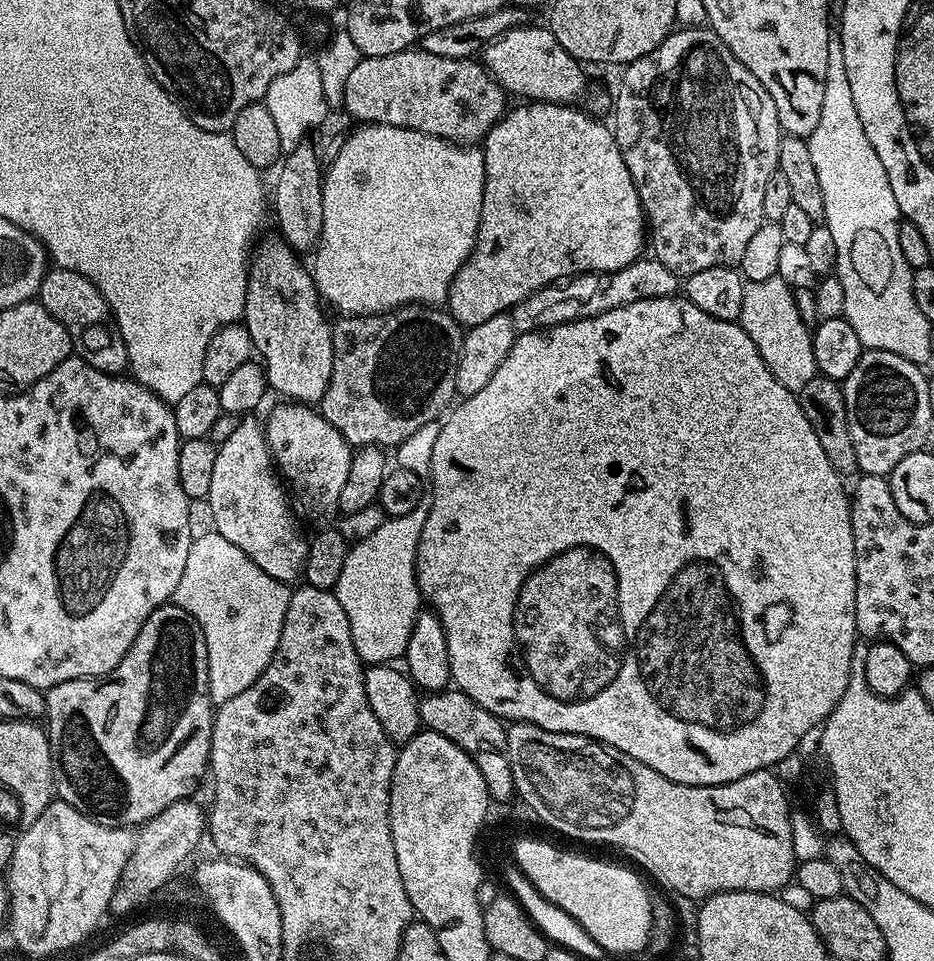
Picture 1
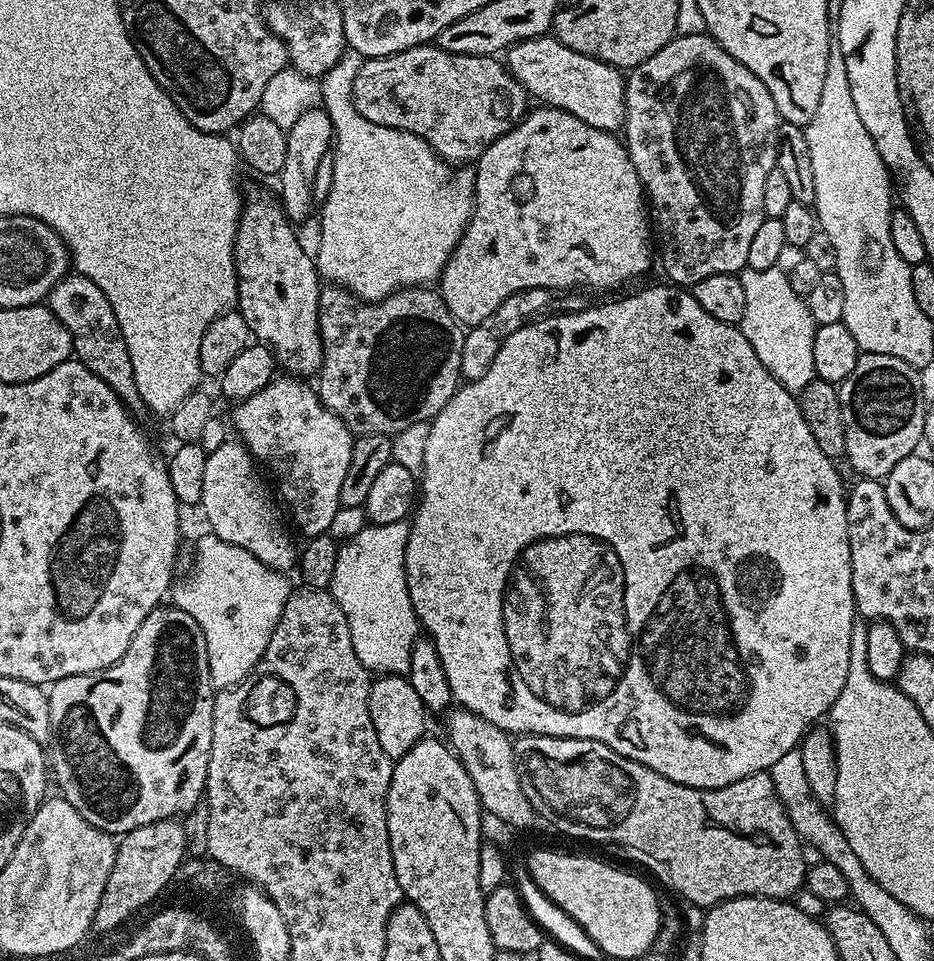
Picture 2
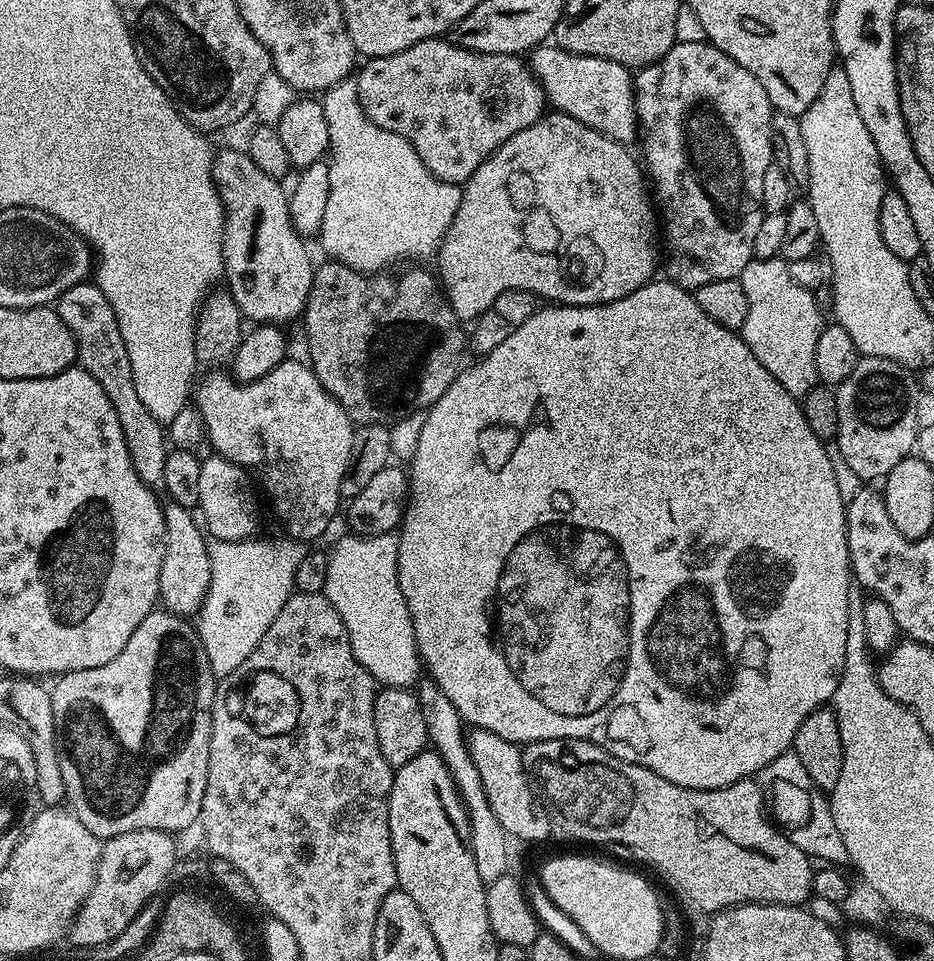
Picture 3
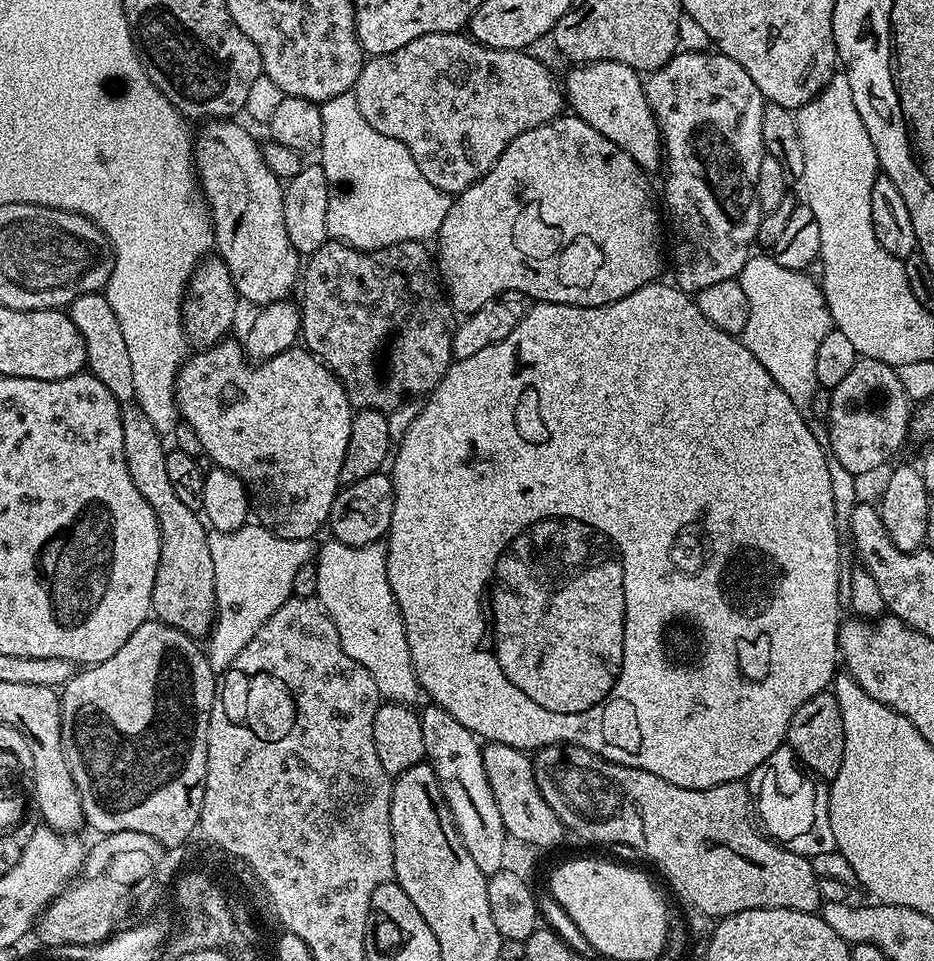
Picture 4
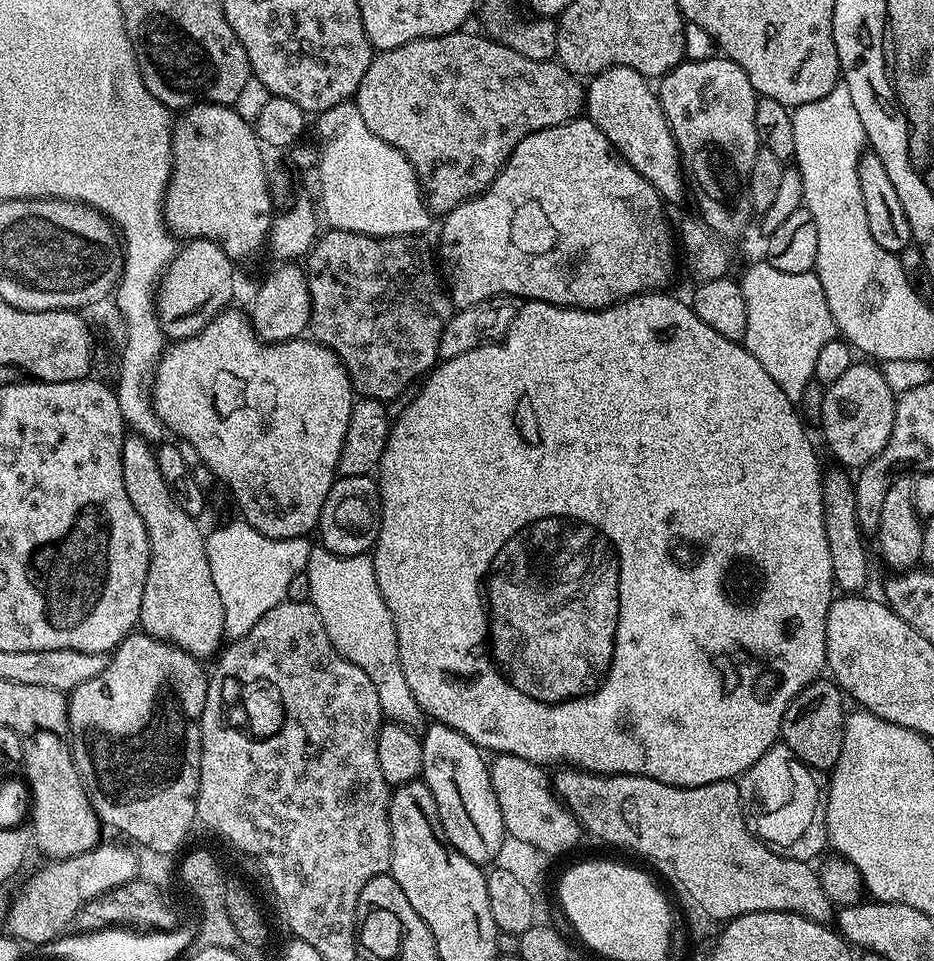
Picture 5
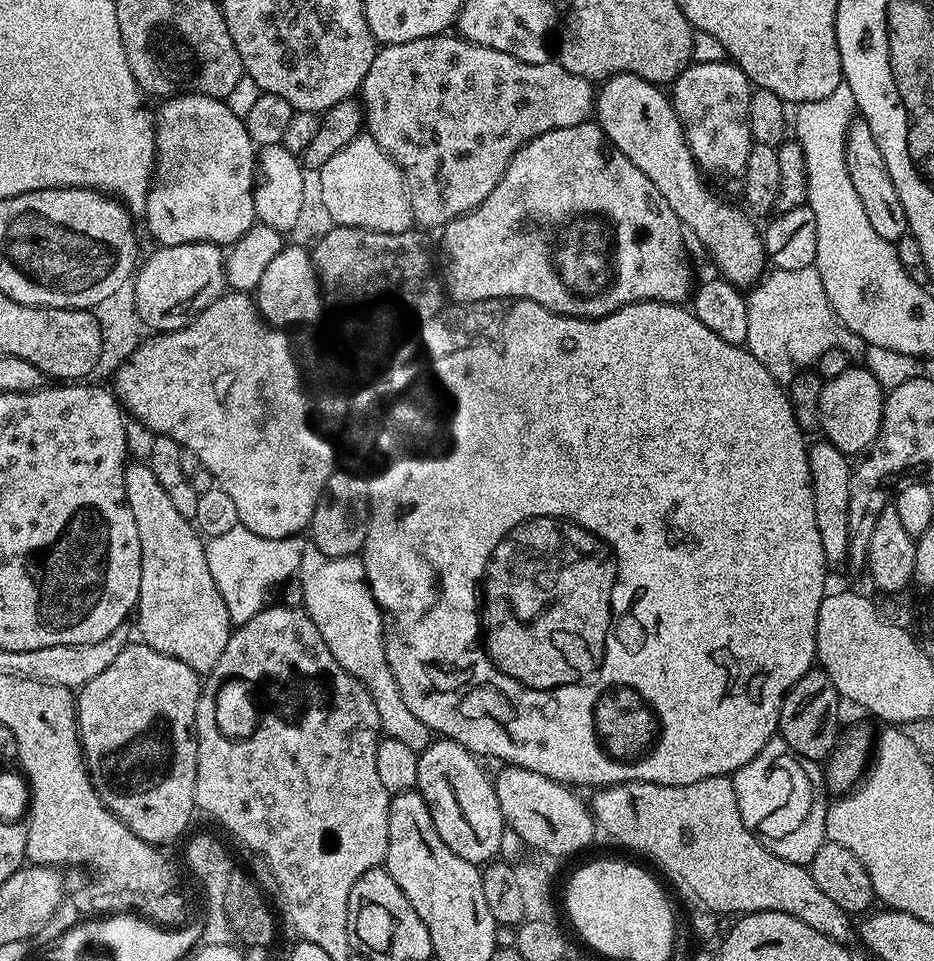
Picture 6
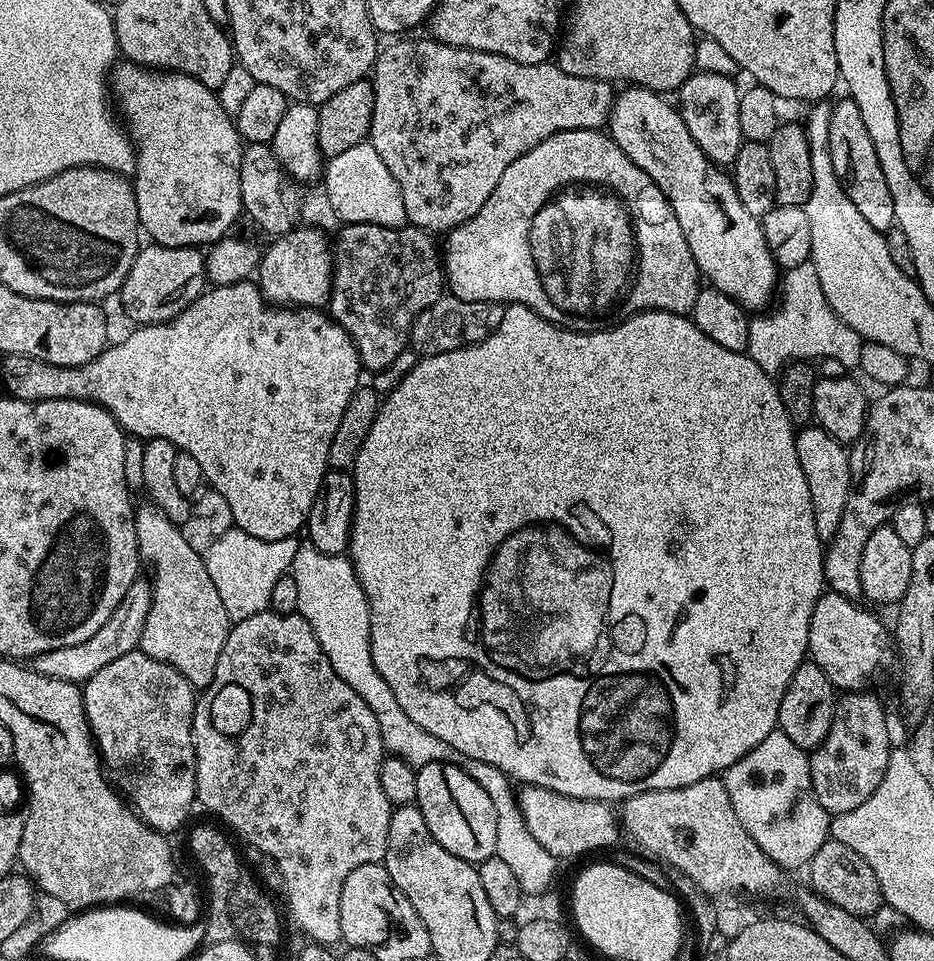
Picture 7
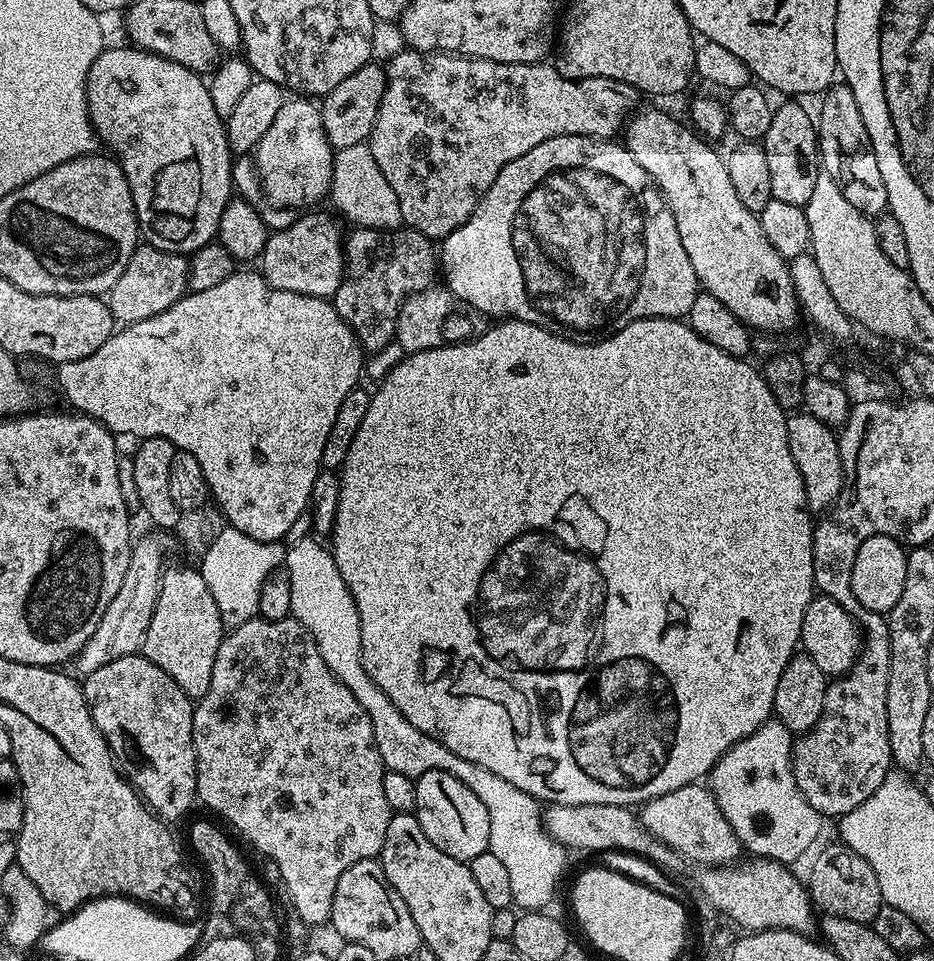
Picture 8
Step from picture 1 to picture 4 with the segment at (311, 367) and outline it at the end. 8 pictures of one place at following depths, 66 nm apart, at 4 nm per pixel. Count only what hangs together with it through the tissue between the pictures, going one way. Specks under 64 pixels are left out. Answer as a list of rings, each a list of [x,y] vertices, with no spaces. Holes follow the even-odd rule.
[[[235,119],[226,120],[210,120],[203,125],[204,128],[194,136],[194,167],[198,173],[198,187],[207,203],[208,211],[212,217],[212,235],[214,237],[214,248],[221,260],[226,262],[226,266],[230,270],[230,278],[234,278],[234,286],[237,293],[241,297],[244,296],[248,300],[260,300],[261,305],[273,304],[279,300],[287,299],[293,294],[292,287],[297,287],[298,281],[302,276],[302,257],[296,248],[290,242],[290,238],[286,234],[286,222],[284,221],[284,184],[272,171],[270,166],[266,166],[266,158],[264,157],[264,149],[256,140],[243,128],[242,125],[236,124]]]

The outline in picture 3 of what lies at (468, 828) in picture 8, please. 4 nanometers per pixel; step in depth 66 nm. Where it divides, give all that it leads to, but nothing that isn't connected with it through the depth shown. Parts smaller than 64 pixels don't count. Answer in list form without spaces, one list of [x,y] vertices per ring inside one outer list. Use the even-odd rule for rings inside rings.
[[[430,678],[421,679],[417,683],[416,693],[422,708],[422,718],[425,719],[429,743],[452,772],[456,788],[468,810],[469,844],[472,847],[475,865],[478,866],[478,876],[487,885],[509,873],[504,845],[506,833],[502,830],[497,818],[494,817],[494,812],[490,810],[485,791],[482,789],[482,780],[478,775],[478,768],[474,766],[474,760],[470,757],[466,728],[458,710],[454,709],[450,698],[442,693],[442,690]]]

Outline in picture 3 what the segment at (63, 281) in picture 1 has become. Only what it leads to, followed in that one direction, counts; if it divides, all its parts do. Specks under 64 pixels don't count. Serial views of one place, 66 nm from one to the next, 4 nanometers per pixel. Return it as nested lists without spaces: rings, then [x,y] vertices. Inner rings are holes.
[[[85,282],[70,286],[70,290],[63,292],[55,301],[54,307],[58,318],[62,318],[70,334],[74,334],[79,367],[84,368],[86,374],[102,386],[102,390],[106,390],[106,398],[110,398],[110,406],[114,406],[118,414],[118,426],[122,426],[122,434],[130,450],[130,462],[138,478],[142,478],[144,485],[150,489],[163,489],[166,458],[170,451],[166,443],[166,428],[158,422],[158,418],[154,418],[154,414],[150,414],[150,410],[146,410],[142,398],[138,398],[134,370],[130,370],[130,354],[126,354],[126,342],[122,342],[122,330],[118,330],[114,306],[106,302],[106,294],[102,294],[99,284]]]

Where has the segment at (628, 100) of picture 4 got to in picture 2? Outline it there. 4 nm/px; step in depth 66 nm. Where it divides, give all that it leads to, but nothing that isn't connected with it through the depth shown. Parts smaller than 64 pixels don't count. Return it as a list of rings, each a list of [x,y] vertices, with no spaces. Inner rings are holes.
[[[552,34],[519,40],[507,49],[507,56],[508,71],[520,81],[533,101],[574,114],[574,118],[586,122],[586,126],[603,132],[616,134],[623,129],[626,76],[621,69],[592,56],[578,54],[570,50],[570,46],[562,46]]]

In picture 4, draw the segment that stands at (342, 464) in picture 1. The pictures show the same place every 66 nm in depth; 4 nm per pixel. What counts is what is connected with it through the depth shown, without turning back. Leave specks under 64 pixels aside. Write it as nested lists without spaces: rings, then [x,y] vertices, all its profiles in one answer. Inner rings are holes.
[[[232,338],[221,340],[213,348],[193,351],[180,365],[180,372],[176,376],[176,410],[179,419],[188,424],[190,430],[194,430],[194,434],[198,434],[204,447],[204,456],[207,459],[212,459],[211,463],[215,467],[224,468],[244,483],[250,497],[251,511],[263,528],[268,528],[278,538],[311,540],[316,536],[315,532],[319,528],[323,529],[327,525],[330,506],[334,506],[334,498],[342,487],[340,483],[342,458],[346,458],[346,446],[350,442],[350,426],[352,425],[354,409],[340,379],[307,348],[297,346],[278,354],[274,358],[259,362],[249,360],[244,354],[243,347],[237,341],[235,344]]]

